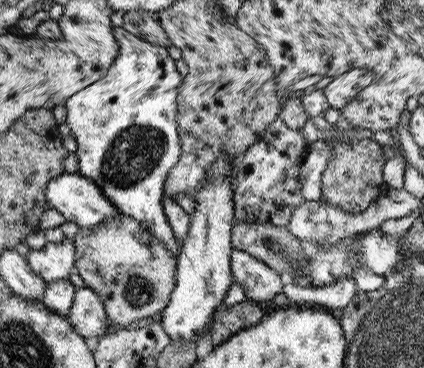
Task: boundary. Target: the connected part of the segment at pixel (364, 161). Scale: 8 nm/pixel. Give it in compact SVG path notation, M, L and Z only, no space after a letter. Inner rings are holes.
M330 138L326 140L333 148L333 156L323 171L321 188L324 201L347 214L365 212L381 193L390 189L383 179L383 167L386 162L383 145L373 138L356 142Z

